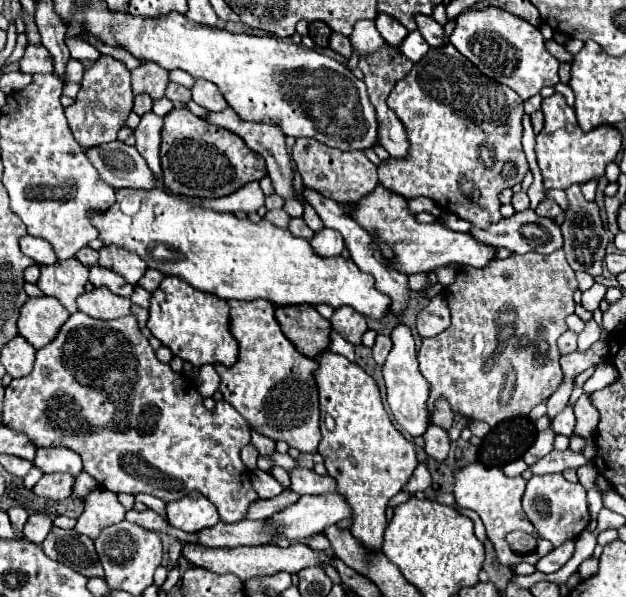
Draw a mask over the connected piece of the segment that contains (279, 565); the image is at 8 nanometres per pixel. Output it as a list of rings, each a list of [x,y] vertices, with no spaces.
[[[268,543],[268,545],[256,545],[256,547],[218,547],[218,549],[208,549],[202,545],[186,545],[184,547],[184,557],[204,569],[210,569],[214,573],[232,573],[236,577],[240,577],[242,581],[248,581],[254,575],[272,575],[278,571],[286,571],[286,573],[298,573],[304,567],[310,567],[318,561],[332,561],[332,555],[322,553],[322,551],[312,551],[308,545],[298,543],[298,545],[290,545],[286,549]]]

